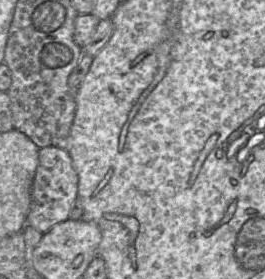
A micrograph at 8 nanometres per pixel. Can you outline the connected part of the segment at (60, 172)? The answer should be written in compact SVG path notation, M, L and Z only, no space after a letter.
M55 146L39 148L39 161L31 189L31 202L26 225L41 233L69 219L71 207L78 197L78 175L70 154Z

